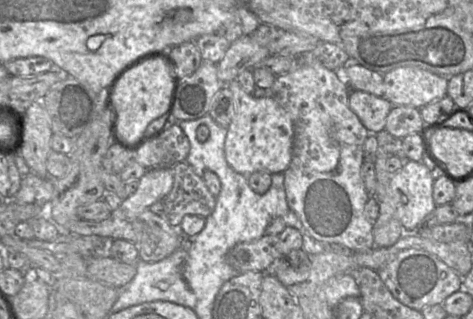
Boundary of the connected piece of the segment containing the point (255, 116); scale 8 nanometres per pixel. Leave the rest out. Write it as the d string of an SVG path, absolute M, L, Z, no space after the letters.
M235 79L227 85L234 98L234 114L227 127L225 158L236 172L249 176L264 171L284 173L292 159L294 127L288 113L271 97L256 98L246 93Z

